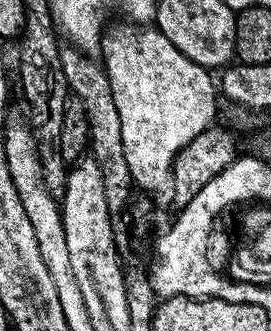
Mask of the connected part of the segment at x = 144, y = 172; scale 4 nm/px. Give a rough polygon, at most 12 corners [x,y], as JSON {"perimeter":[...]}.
{"perimeter":[[160,30],[100,45],[134,183],[165,196],[219,86]]}

